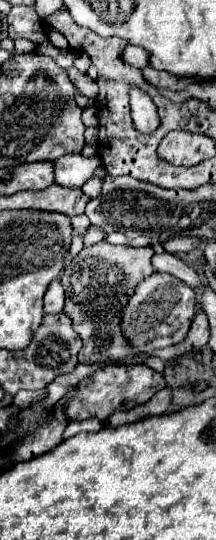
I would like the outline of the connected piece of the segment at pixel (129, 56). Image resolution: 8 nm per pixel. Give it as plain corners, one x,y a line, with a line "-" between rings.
125,46
123,52
121,52
121,58
127,64
131,64
131,66
135,66
139,70
147,66
147,52
143,48
137,48
137,46

